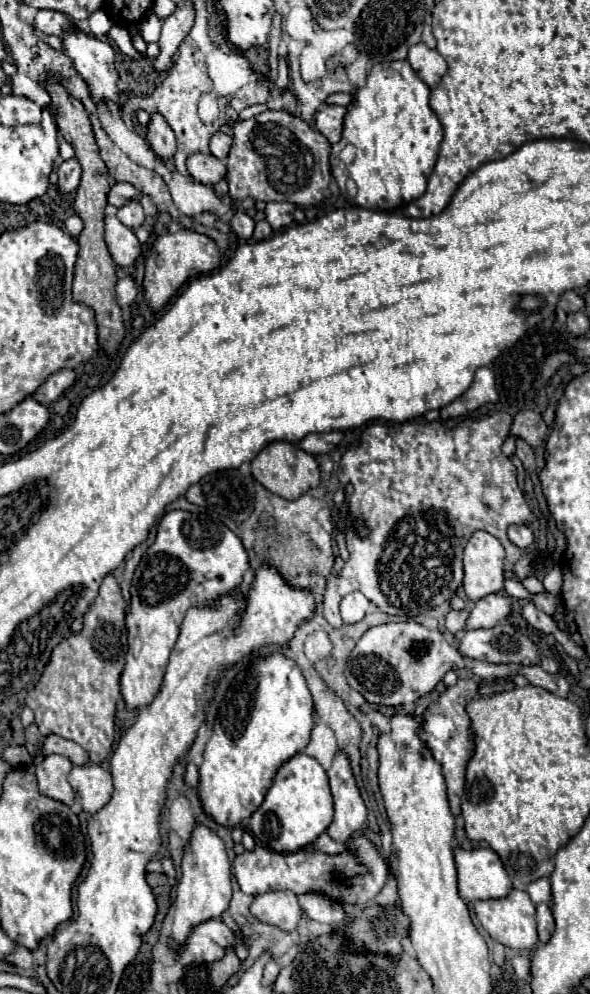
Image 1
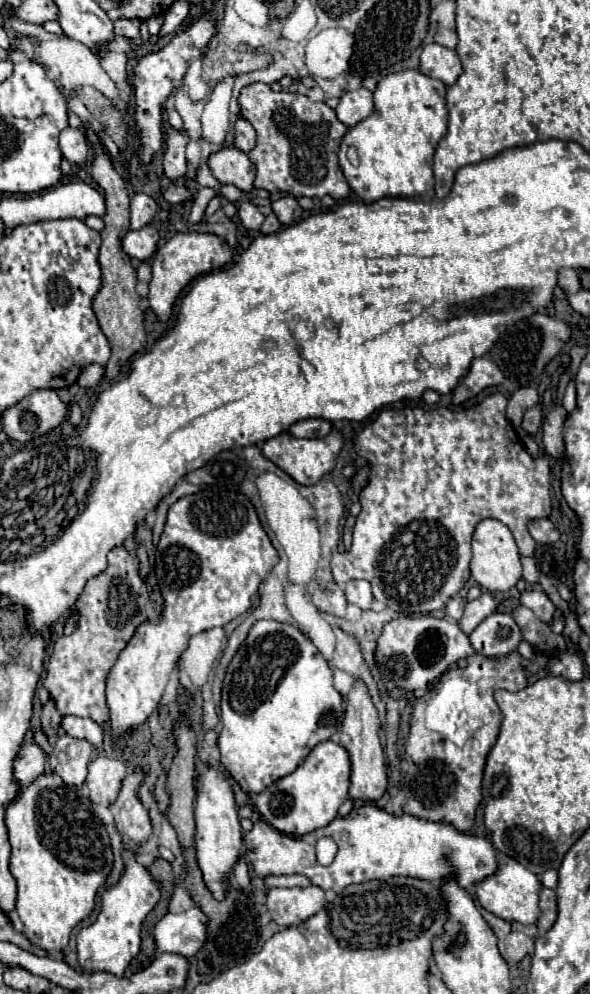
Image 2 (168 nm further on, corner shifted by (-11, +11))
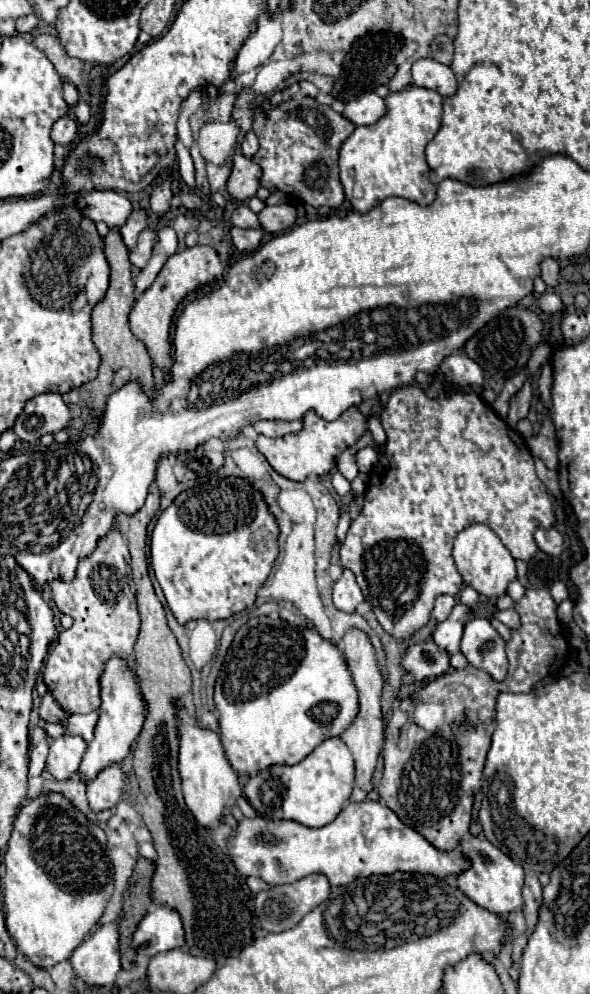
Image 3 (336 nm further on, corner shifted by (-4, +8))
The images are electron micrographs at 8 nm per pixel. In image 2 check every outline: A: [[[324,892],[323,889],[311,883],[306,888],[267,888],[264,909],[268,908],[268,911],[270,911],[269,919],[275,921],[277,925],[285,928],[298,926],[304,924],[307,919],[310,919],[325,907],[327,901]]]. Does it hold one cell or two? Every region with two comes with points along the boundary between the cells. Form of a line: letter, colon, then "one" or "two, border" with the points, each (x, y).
A: one

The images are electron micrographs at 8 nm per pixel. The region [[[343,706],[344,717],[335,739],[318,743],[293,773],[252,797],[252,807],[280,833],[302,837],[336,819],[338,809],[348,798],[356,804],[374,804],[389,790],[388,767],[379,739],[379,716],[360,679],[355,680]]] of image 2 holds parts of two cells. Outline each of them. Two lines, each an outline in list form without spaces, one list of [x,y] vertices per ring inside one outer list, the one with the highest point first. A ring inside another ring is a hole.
[[[356,679],[348,700],[344,702],[344,717],[336,742],[348,752],[351,764],[349,799],[356,804],[374,804],[389,790],[387,779],[388,767],[379,739],[380,720],[377,710],[370,700],[367,687],[360,679]]]
[[[336,739],[322,741],[301,761],[298,768],[252,797],[252,807],[274,829],[291,837],[302,837],[330,824],[349,798],[351,764],[346,749]]]

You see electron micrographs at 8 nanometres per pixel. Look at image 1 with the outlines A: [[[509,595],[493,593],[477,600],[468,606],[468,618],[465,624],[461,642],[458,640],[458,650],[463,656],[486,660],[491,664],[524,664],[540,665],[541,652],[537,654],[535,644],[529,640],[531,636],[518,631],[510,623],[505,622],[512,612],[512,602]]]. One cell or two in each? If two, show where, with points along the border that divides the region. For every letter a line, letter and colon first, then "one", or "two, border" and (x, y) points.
A: two, border (504, 622), (499, 622), (488, 628), (464, 631)

